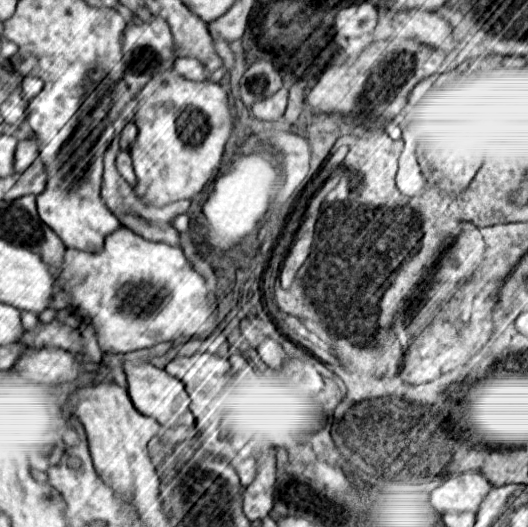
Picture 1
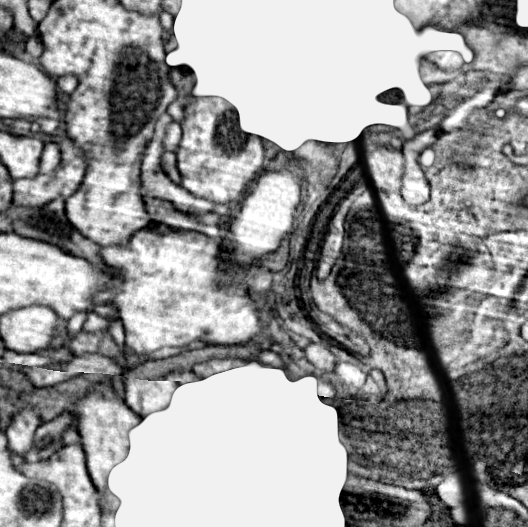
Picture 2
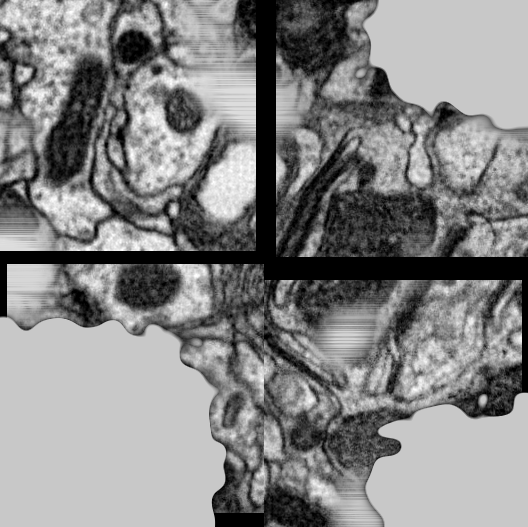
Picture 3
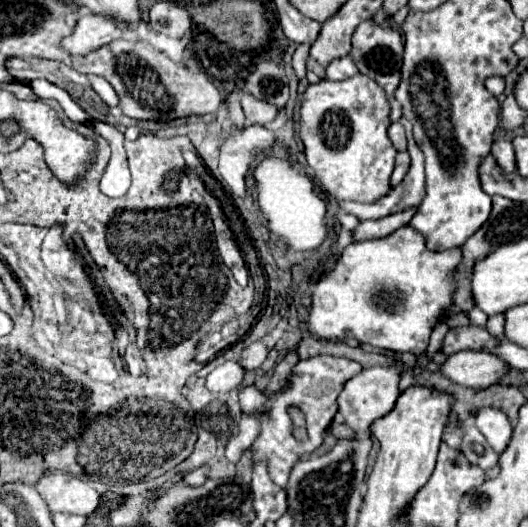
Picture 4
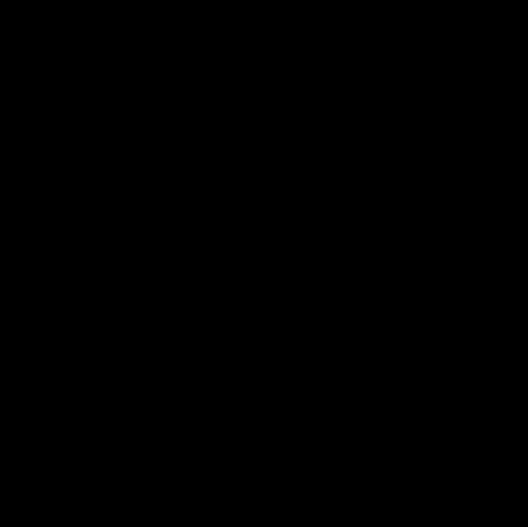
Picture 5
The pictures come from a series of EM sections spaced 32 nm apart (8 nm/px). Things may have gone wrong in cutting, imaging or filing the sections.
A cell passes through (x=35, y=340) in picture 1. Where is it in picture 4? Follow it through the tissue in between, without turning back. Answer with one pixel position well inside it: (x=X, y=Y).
(x=473, y=337)

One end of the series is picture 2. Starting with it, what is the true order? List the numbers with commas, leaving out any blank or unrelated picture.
2, 4, 1, 3

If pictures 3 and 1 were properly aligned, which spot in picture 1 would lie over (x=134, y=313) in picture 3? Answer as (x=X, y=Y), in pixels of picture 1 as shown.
(x=128, y=327)

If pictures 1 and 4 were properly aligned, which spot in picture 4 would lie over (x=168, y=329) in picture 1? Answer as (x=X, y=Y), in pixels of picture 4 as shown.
(x=359, y=329)

